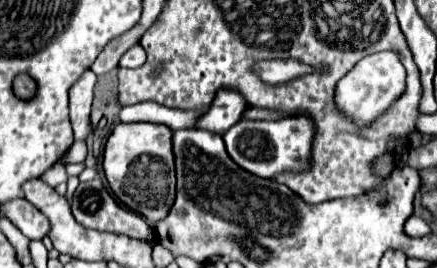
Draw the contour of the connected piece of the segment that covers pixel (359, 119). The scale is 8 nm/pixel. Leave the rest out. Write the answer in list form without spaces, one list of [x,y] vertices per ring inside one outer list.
[[[377,52],[357,62],[357,66],[339,80],[335,88],[335,108],[355,126],[367,128],[375,120],[379,120],[403,92],[405,92],[405,68],[401,66],[399,56],[395,56],[393,52]]]

